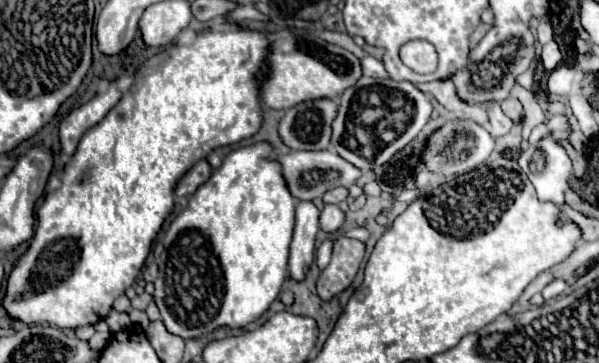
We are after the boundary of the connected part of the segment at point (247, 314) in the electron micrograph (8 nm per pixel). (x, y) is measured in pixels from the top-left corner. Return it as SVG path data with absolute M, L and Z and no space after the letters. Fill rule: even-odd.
M257 141L229 153L209 181L189 197L189 207L175 217L165 233L165 251L159 257L159 277L155 281L155 301L167 331L189 339L203 337L217 327L245 327L259 319L275 301L287 277L295 205L297 199L289 193L271 143Z

